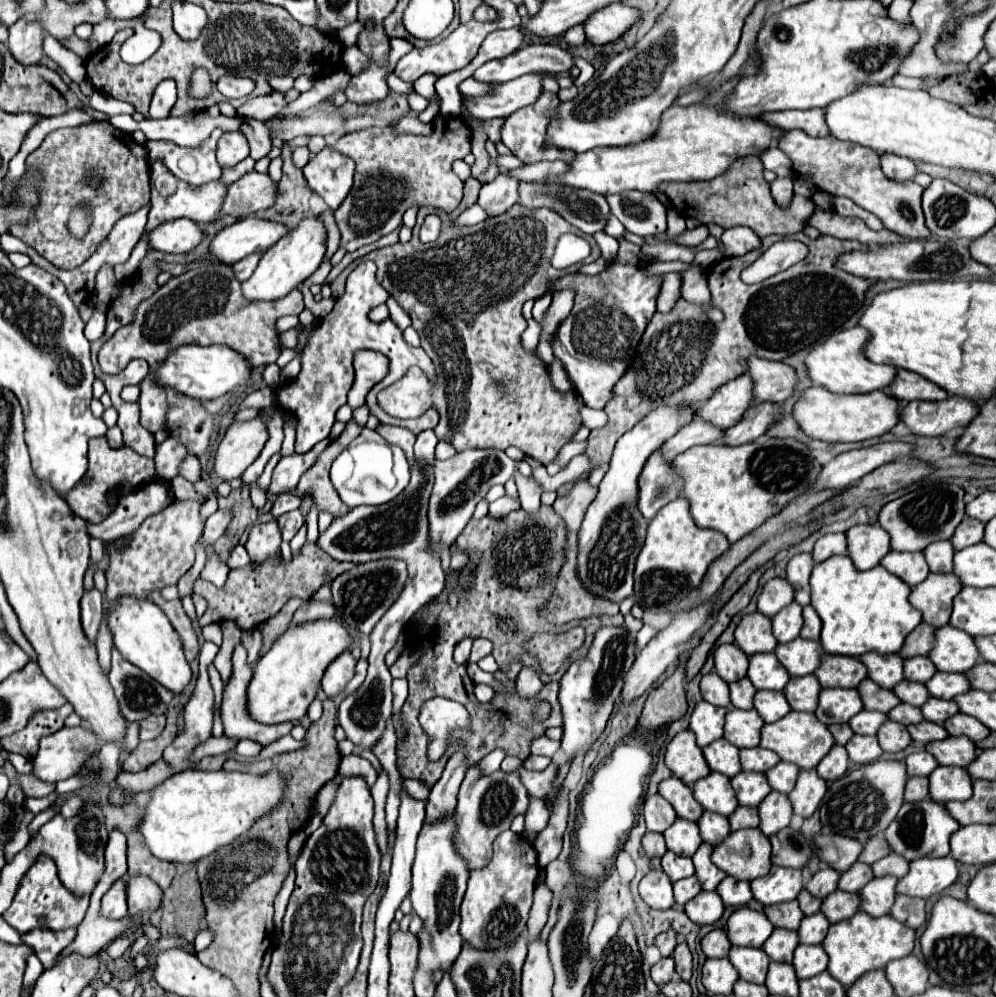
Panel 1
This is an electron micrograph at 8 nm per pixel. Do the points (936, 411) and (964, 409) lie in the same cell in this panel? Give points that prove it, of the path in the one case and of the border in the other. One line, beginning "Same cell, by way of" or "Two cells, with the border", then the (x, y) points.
Same cell, by way of (943, 415)

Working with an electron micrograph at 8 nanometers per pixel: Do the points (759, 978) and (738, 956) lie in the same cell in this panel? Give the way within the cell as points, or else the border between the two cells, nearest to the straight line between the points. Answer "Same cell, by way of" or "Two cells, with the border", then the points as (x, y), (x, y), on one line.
Same cell, by way of (747, 969)

